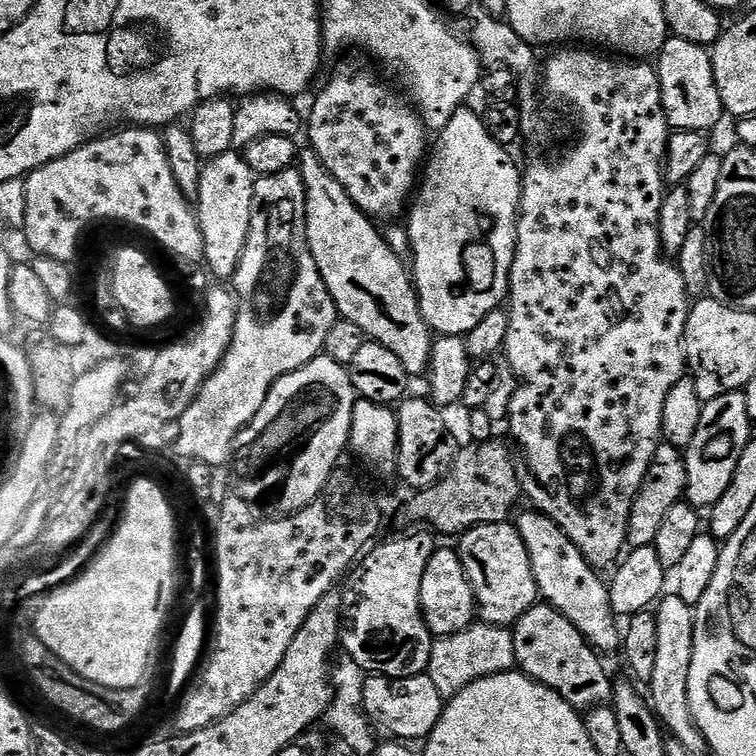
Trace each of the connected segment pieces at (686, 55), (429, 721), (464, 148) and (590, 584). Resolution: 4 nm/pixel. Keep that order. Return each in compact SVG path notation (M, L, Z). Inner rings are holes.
M672 36L660 48L654 67L660 79L662 106L669 129L704 134L725 115L724 103L714 82L712 53L707 47Z
M425 674L422 676L411 676L410 678L390 678L389 676L369 675L362 690L363 713L373 725L381 724L393 737L404 742L423 741L434 730L438 718L444 713L446 703L445 697L438 694L434 682Z
M468 106L461 107L460 111L450 118L450 122L446 122L446 126L439 129L437 136L440 137L437 140L435 137L434 143L431 145L430 155L422 168L422 179L419 181L418 191L411 201L410 211L406 216L406 221L408 220L408 244L412 247L413 254L416 255L412 260L412 264L410 260L410 272L414 277L416 297L420 299L420 313L433 333L440 336L464 338L488 314L499 309L505 303L508 295L508 274L512 269L512 258L516 253L516 217L520 211L522 172L519 167L516 169L516 164L512 161L510 154L512 152L507 147L499 144L487 132L481 113L479 111L477 113L471 112Z
M539 510L531 511L522 513L520 517L517 515L514 523L530 554L530 566L534 570L534 578L540 591L539 599L570 618L570 622L574 622L576 629L593 648L604 654L615 648L617 651L622 644L622 628L610 606L607 583L603 579L600 581L600 576L596 573L599 571L549 516Z

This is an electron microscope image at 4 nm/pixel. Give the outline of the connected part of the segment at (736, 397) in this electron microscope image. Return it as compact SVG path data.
M743 391L727 392L718 398L707 401L701 407L698 430L694 430L694 438L690 446L683 449L686 466L686 486L683 499L697 510L711 509L722 498L732 479L732 471L740 457L740 451L747 446L750 439L750 425L746 398Z

